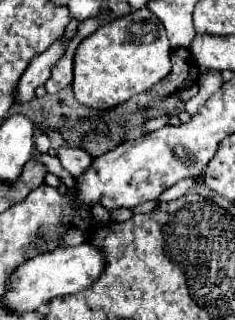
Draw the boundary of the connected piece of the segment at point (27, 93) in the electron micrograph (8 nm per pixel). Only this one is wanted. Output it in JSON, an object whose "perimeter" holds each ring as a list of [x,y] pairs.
{"perimeter":[[[73,36],[71,38],[59,38],[43,54],[39,54],[31,60],[29,68],[23,72],[23,78],[19,80],[19,90],[17,90],[19,98],[17,98],[17,102],[27,102],[27,100],[35,98],[35,88],[43,86],[47,82],[47,78],[51,76],[53,66],[63,58],[71,40],[73,40]]]}

